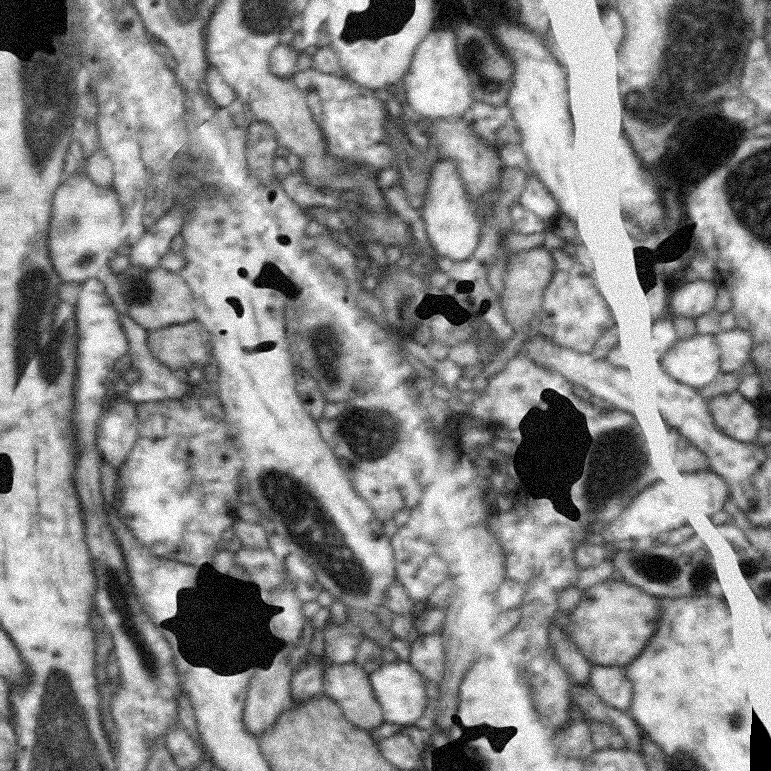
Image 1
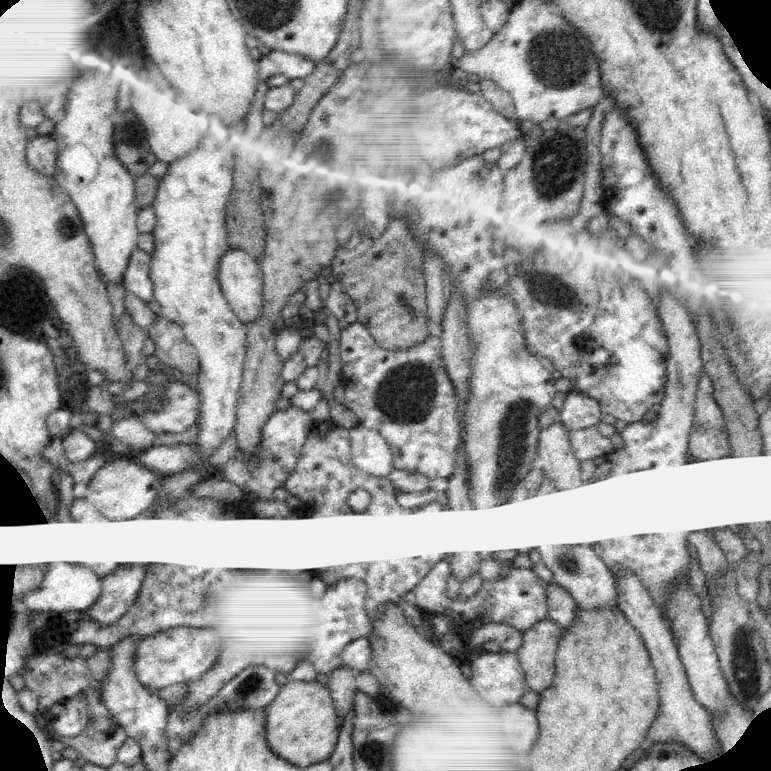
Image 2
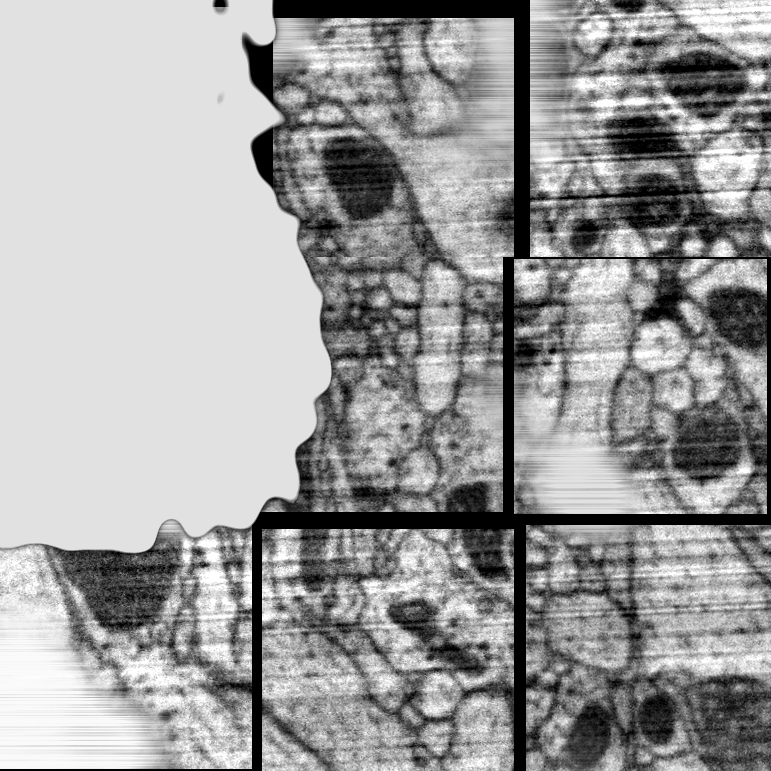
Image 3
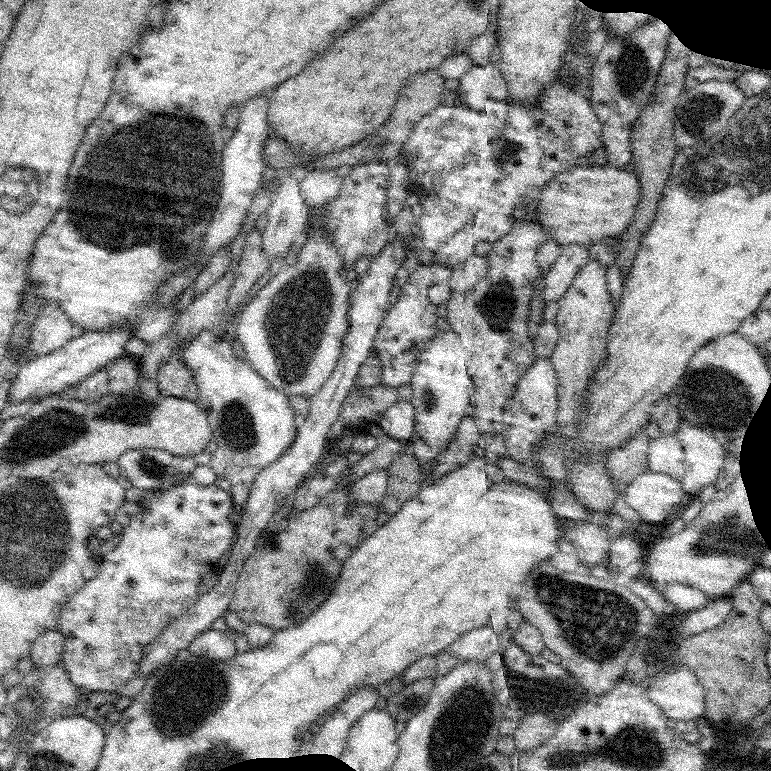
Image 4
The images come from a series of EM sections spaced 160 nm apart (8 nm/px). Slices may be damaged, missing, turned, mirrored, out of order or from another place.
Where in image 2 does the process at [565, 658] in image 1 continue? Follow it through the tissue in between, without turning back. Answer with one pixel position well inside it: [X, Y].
[342, 688]

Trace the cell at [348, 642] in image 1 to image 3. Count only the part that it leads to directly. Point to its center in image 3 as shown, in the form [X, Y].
[422, 618]

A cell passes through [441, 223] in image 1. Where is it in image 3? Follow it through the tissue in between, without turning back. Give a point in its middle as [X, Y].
[442, 317]

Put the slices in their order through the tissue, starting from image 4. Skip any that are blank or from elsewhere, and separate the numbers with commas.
4, 3, 2, 1

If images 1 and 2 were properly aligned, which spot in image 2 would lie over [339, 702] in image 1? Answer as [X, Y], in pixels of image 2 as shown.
[561, 665]

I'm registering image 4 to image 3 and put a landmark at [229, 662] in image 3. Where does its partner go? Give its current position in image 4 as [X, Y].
[281, 70]

